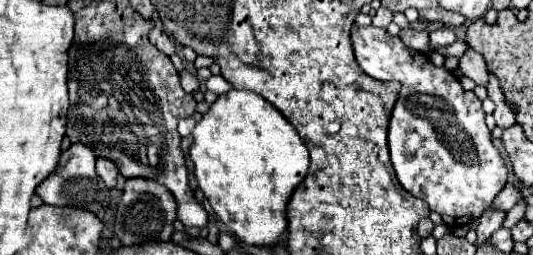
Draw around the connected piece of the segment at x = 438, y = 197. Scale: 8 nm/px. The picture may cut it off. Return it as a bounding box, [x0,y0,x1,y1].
[351,24,507,224]

